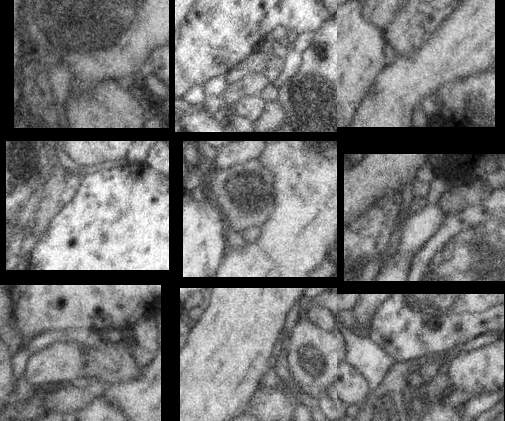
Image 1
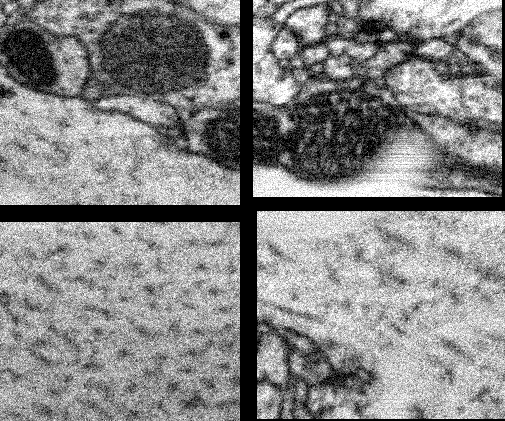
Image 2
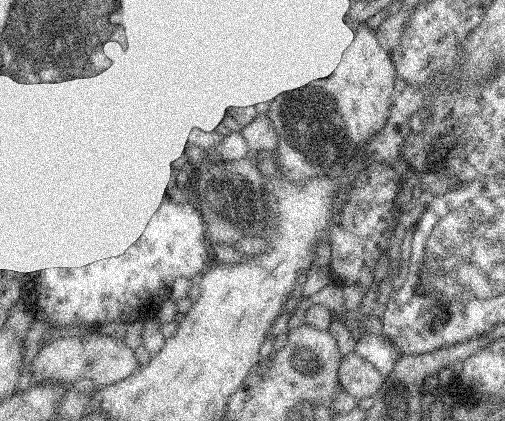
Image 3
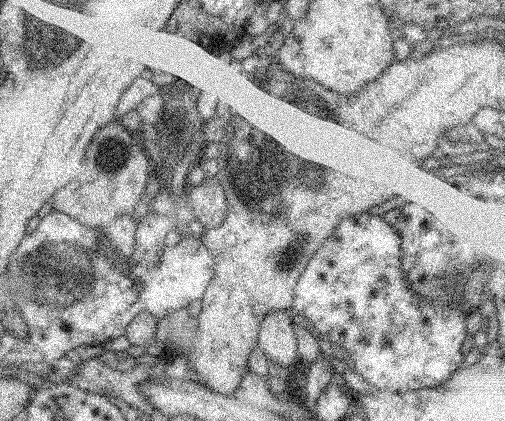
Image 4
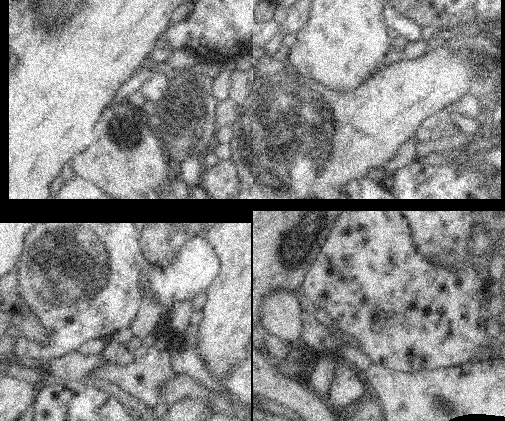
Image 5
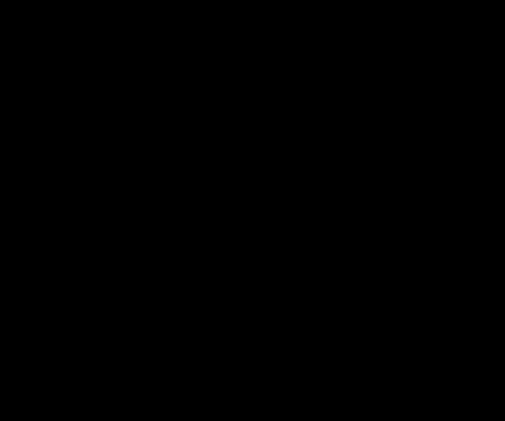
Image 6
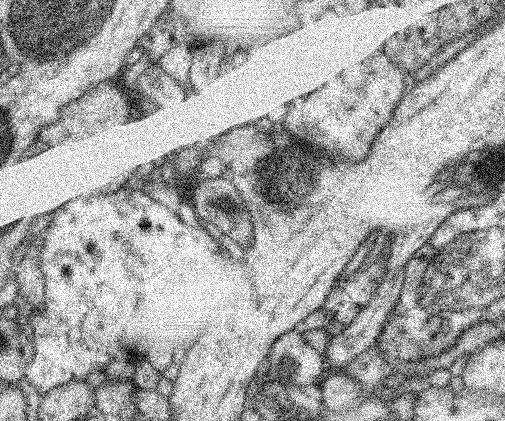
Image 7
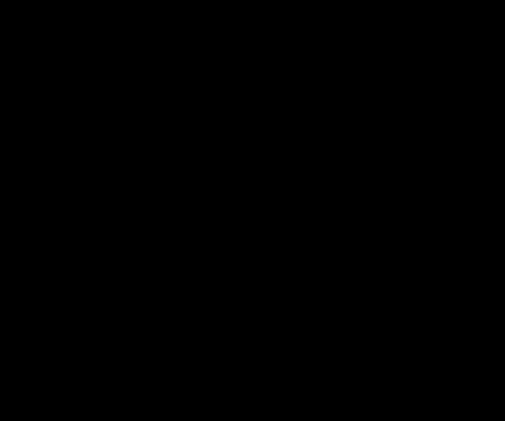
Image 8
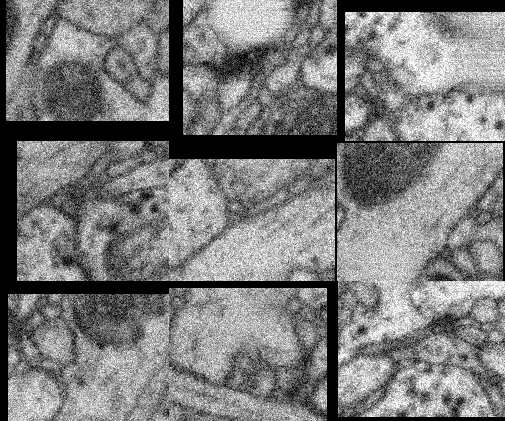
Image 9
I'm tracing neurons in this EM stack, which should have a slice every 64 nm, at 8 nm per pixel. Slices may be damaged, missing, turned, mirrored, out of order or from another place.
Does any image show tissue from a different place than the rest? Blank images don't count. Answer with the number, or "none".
2

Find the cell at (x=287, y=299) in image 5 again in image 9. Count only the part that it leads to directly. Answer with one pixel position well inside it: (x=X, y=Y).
(x=279, y=345)

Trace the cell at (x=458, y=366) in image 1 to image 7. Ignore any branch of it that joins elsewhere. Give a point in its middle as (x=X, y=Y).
(x=499, y=369)

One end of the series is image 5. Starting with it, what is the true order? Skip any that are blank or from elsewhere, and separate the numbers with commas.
5, 4, 9, 7, 1, 3

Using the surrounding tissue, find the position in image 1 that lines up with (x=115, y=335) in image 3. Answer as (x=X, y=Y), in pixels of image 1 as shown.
(x=112, y=339)

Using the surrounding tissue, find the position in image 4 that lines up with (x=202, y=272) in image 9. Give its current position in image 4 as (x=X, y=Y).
(x=383, y=112)

